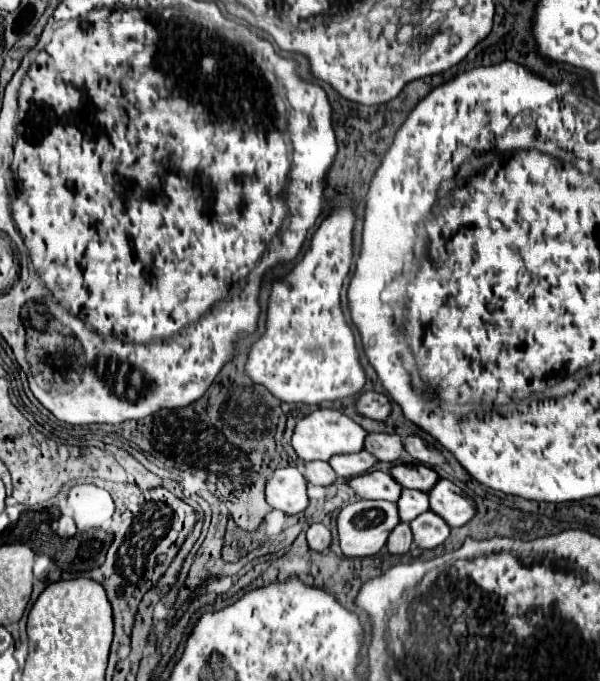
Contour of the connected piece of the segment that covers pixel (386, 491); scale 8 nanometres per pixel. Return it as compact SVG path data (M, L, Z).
M370 471L348 481L348 487L354 489L358 499L384 499L396 503L402 487L384 471Z

